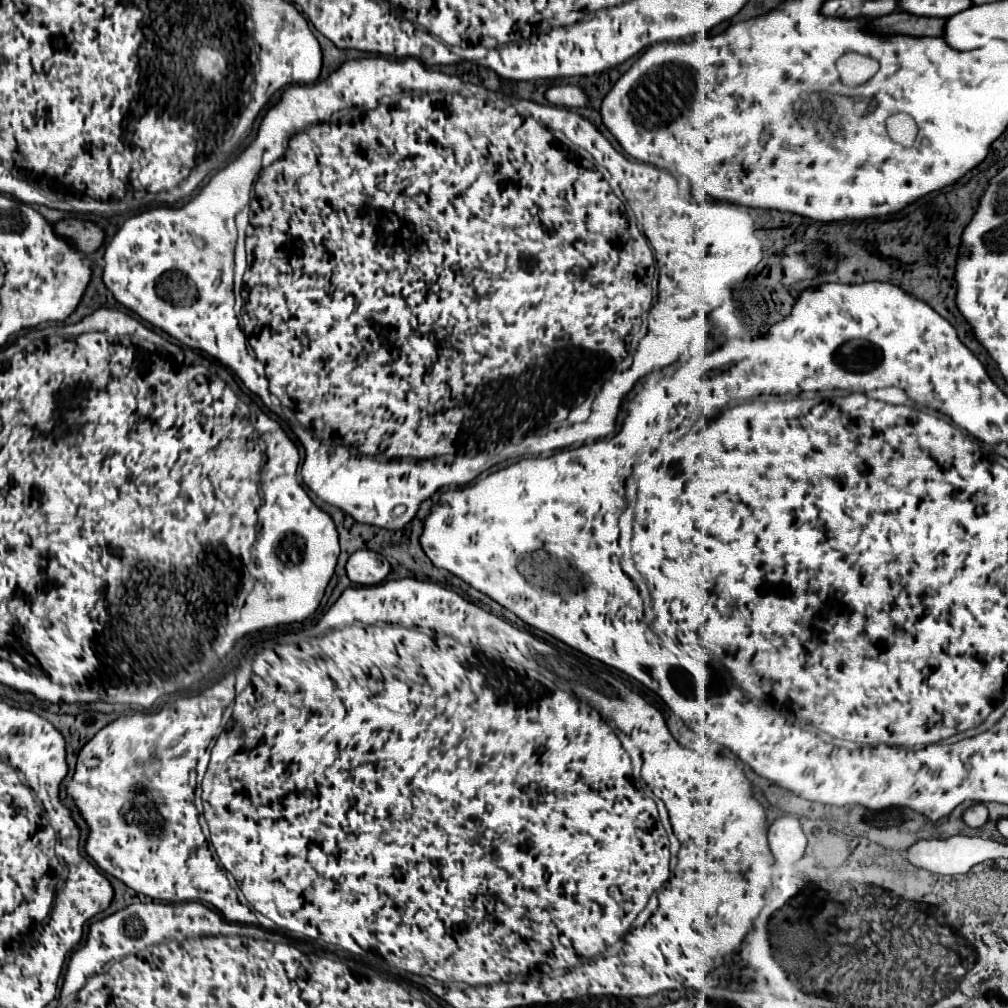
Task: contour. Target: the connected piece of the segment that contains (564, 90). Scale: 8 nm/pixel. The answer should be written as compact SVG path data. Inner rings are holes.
M552 86L546 90L544 96L554 106L564 106L564 108L588 106L588 98L578 86Z

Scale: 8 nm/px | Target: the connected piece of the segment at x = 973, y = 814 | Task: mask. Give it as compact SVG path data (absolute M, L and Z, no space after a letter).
M974 804L968 810L964 810L962 820L970 826L970 828L982 828L988 820L988 810L984 804Z

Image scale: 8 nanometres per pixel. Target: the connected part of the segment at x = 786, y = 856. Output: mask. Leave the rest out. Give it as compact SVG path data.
M780 816L768 828L770 850L776 860L796 862L802 858L806 848L806 836L796 816Z

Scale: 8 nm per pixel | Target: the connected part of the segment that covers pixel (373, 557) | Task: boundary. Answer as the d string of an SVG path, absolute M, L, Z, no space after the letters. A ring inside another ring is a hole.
M358 550L348 558L346 564L348 578L354 584L380 584L388 576L388 562L384 556L372 552L372 550Z

